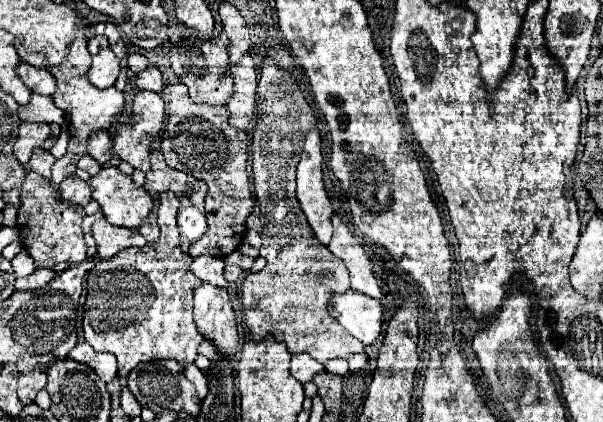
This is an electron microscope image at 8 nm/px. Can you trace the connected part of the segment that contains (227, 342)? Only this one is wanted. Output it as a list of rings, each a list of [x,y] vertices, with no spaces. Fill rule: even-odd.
[[[203,282],[195,292],[193,316],[201,336],[215,344],[221,358],[233,360],[237,352],[237,322],[227,290]]]

